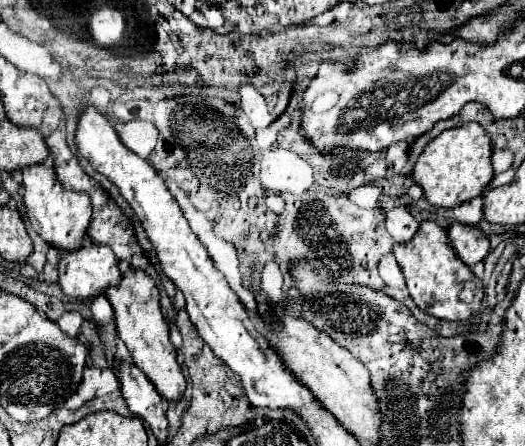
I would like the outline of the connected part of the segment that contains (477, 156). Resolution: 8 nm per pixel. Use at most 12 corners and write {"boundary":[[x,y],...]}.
{"boundary":[[467,123],[435,137],[413,179],[457,207],[493,179],[491,139]]}

